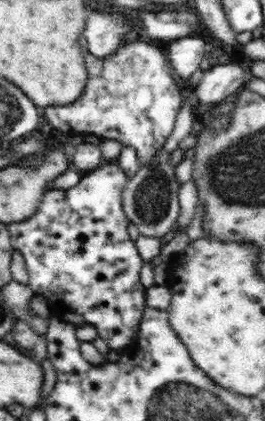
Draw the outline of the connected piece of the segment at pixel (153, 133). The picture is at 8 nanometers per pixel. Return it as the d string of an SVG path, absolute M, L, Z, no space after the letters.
M145 38L126 43L106 58L84 53L87 83L83 94L69 105L44 107L46 126L71 137L90 134L117 140L136 149L139 163L146 164L161 150L170 137L180 106L182 94L172 77L172 66L164 48Z

